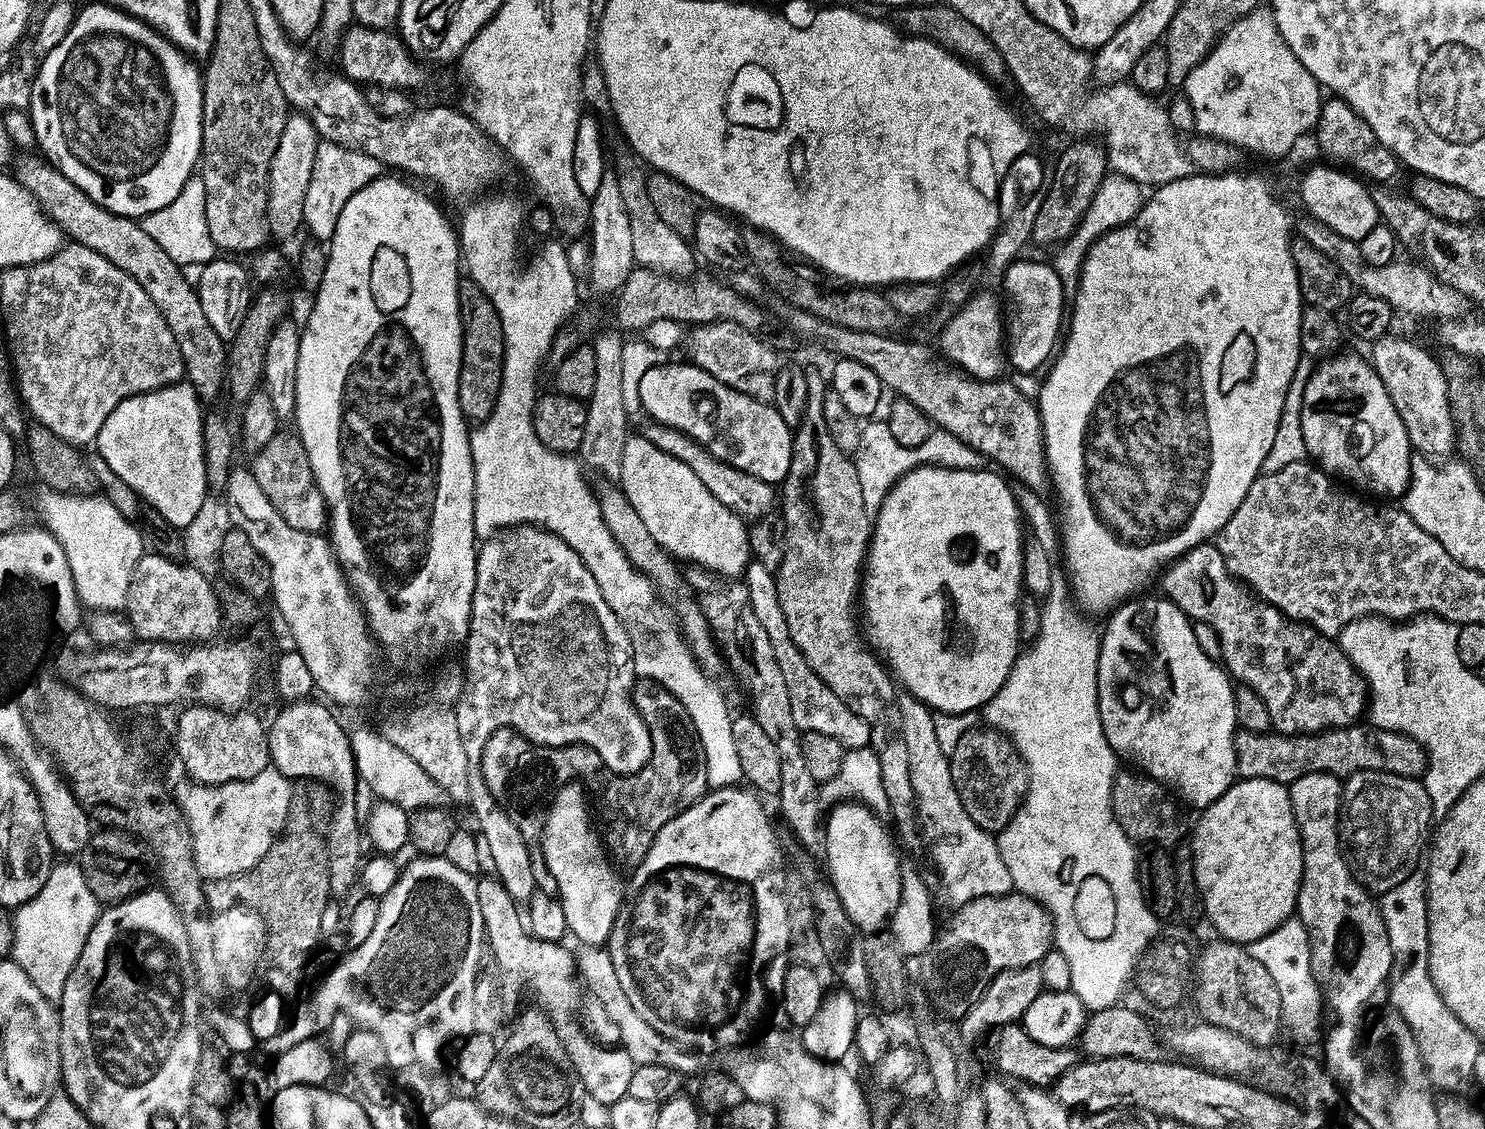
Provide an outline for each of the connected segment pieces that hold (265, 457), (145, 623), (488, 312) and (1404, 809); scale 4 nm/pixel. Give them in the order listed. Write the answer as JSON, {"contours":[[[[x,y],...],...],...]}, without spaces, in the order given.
{"contours":[[[[276,435],[269,444],[255,453],[253,460],[256,461],[250,464],[250,470],[254,478],[258,478],[258,486],[262,486],[262,491],[266,498],[270,498],[274,510],[282,514],[286,526],[294,526],[294,530],[302,530],[314,536],[329,527],[328,503],[324,501],[324,495],[314,478],[304,444],[299,435],[291,435]]],[[[155,554],[141,555],[130,582],[126,616],[141,641],[203,646],[215,641],[220,632],[222,600],[216,597],[212,585],[211,579],[184,562],[167,560]]],[[[471,278],[460,281],[460,317],[464,323],[464,361],[460,371],[458,398],[468,422],[483,422],[496,409],[498,394],[502,390],[506,338],[502,334],[502,318],[494,310],[494,302],[486,298],[486,290]]],[[[1392,770],[1359,772],[1344,784],[1344,802],[1346,805],[1346,824],[1347,827],[1348,824],[1352,827],[1352,836],[1356,839],[1356,852],[1360,855],[1358,872],[1367,881],[1368,891],[1373,894],[1383,894],[1409,880],[1421,867],[1420,855],[1423,854],[1424,847],[1426,847],[1426,852],[1434,836],[1432,799],[1423,783],[1411,776],[1397,776]]]]}

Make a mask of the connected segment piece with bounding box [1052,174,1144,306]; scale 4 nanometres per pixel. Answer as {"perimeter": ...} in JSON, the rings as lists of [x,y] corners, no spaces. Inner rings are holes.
{"perimeter":[[[1112,174],[1105,177],[1103,186],[1095,195],[1094,203],[1087,211],[1086,218],[1083,219],[1078,230],[1064,244],[1057,247],[1054,254],[1056,256],[1052,258],[1052,265],[1062,282],[1065,302],[1068,306],[1076,303],[1077,292],[1080,289],[1081,272],[1090,250],[1106,233],[1135,221],[1144,205],[1142,194],[1144,194],[1143,187],[1125,176]]]}

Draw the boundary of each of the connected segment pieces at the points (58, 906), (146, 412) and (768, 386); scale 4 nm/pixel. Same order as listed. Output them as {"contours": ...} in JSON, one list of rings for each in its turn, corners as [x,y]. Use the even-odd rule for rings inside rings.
{"contours":[[[[76,862],[57,863],[50,874],[50,882],[42,886],[42,894],[26,906],[15,909],[16,941],[11,959],[38,986],[40,993],[59,1005],[66,990],[66,982],[90,938],[90,930],[98,922],[102,905],[86,886],[81,865]]],[[[187,382],[145,396],[135,396],[122,402],[118,410],[106,418],[106,426],[102,426],[98,441],[98,454],[110,462],[110,470],[114,470],[126,486],[133,488],[149,509],[155,510],[162,519],[181,530],[190,526],[201,510],[203,500],[209,495],[203,454],[206,412],[200,407],[202,401],[196,395],[196,389]]],[[[730,322],[718,324],[702,324],[693,327],[686,336],[687,359],[697,368],[706,370],[718,382],[730,386],[730,390],[738,390],[738,394],[746,394],[755,400],[772,402],[775,398],[775,379],[782,369],[782,363],[776,355],[777,349],[765,342],[753,332]]]]}

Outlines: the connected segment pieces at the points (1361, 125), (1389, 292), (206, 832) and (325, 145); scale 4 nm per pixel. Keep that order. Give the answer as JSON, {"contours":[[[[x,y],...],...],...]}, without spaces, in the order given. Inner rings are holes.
{"contours":[[[[1332,98],[1329,101],[1329,104],[1327,101],[1321,107],[1320,121],[1316,123],[1314,129],[1316,144],[1320,147],[1321,154],[1328,159],[1325,161],[1331,162],[1365,181],[1377,180],[1375,182],[1377,185],[1391,185],[1390,182],[1395,178],[1396,171],[1401,171],[1402,168],[1400,161],[1396,159],[1396,153],[1391,152],[1386,146],[1382,146],[1382,142],[1378,142],[1374,130],[1370,130],[1368,123],[1345,100]]],[[[1311,218],[1305,219],[1305,224],[1298,228],[1299,239],[1305,240],[1310,246],[1314,246],[1314,250],[1326,254],[1326,258],[1330,258],[1330,262],[1334,262],[1334,266],[1338,266],[1338,270],[1342,270],[1342,274],[1346,274],[1346,278],[1350,278],[1353,289],[1370,294],[1374,298],[1382,298],[1382,302],[1386,302],[1397,313],[1405,312],[1408,316],[1448,316],[1444,318],[1452,318],[1462,303],[1460,293],[1453,291],[1447,284],[1438,281],[1431,271],[1426,272],[1419,268],[1416,264],[1403,264],[1397,262],[1390,266],[1370,266],[1364,258],[1362,258],[1362,250],[1357,241],[1350,238],[1342,238],[1342,234],[1338,234],[1334,230],[1330,230],[1330,226],[1326,226],[1320,220]]],[[[269,766],[262,774],[258,774],[256,780],[250,782],[223,784],[217,788],[195,782],[187,783],[180,789],[176,788],[174,795],[192,835],[194,858],[205,881],[228,880],[231,876],[241,876],[254,870],[254,866],[258,866],[258,862],[262,862],[262,858],[270,854],[277,840],[284,835],[294,799],[294,784],[273,766]]],[[[323,141],[316,156],[314,174],[308,188],[305,206],[305,227],[317,241],[330,242],[336,233],[338,219],[346,203],[366,186],[373,184],[384,172],[382,163],[367,154],[354,152],[334,143]]]]}

